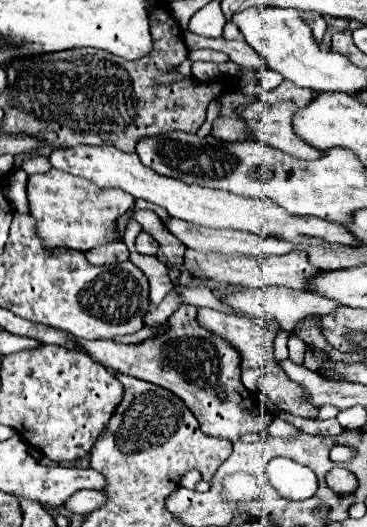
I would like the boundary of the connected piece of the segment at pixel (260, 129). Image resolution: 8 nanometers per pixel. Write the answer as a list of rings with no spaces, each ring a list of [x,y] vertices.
[[[283,81],[277,89],[273,89],[271,93],[265,95],[265,101],[259,101],[259,103],[245,107],[243,119],[247,121],[249,131],[255,133],[263,143],[269,143],[271,147],[277,147],[277,149],[281,149],[293,157],[299,157],[299,159],[317,159],[317,157],[321,157],[321,151],[311,147],[309,143],[301,141],[301,137],[297,137],[293,131],[293,115],[301,107],[305,107],[305,103],[309,103],[309,99],[313,99],[313,95],[317,95],[317,91],[301,89],[295,83]]]

